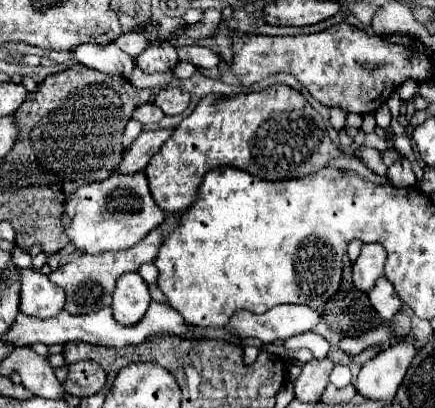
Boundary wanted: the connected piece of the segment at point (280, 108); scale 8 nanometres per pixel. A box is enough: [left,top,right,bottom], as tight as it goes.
[144,85,340,213]

